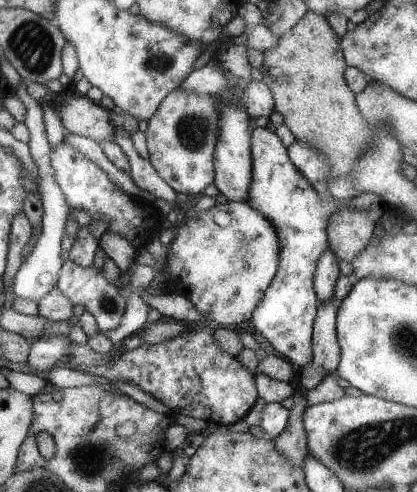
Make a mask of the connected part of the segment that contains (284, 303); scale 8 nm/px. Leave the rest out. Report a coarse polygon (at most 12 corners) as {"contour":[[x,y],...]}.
{"contour":[[274,132],[250,135],[245,202],[275,226],[277,272],[249,322],[299,372],[312,360],[328,218]]}

